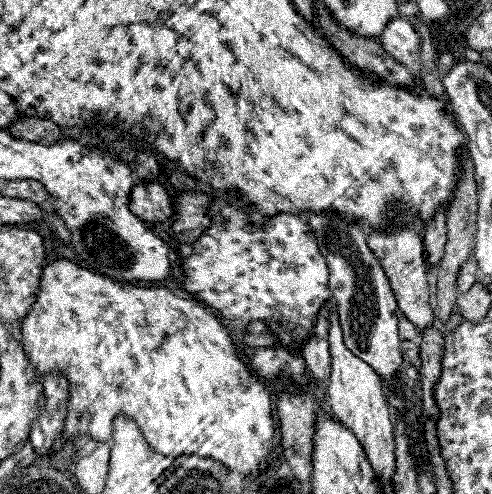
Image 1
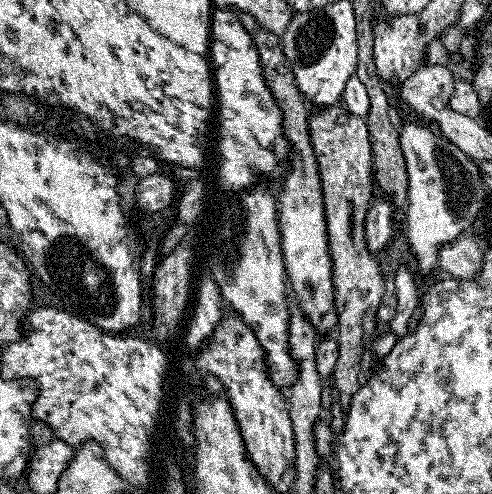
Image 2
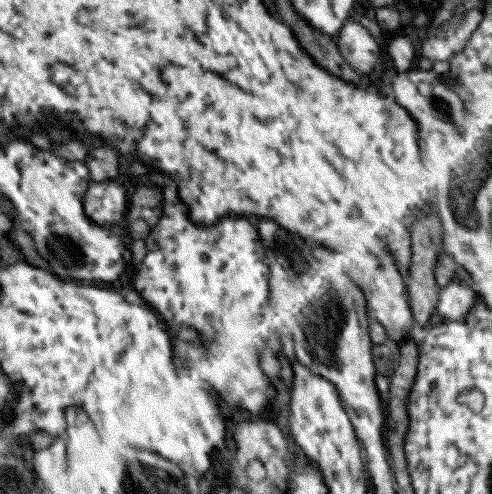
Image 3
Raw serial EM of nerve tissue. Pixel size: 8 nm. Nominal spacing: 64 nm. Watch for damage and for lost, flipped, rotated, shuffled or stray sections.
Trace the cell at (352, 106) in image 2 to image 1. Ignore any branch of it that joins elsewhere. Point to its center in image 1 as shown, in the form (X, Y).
(402, 41)

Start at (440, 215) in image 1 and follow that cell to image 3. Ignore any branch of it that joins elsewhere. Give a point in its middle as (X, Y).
(399, 245)

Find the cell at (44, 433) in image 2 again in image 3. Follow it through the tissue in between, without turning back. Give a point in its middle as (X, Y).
(42, 440)

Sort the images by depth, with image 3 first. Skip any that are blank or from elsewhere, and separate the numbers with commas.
3, 1, 2

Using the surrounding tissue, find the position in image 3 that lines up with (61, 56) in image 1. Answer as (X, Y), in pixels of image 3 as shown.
(9, 37)

